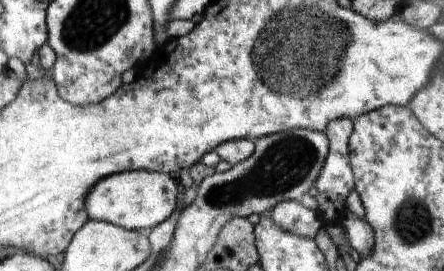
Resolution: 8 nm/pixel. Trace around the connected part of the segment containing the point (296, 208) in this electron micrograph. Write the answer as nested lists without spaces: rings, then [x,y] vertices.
[[[297,200],[279,202],[269,213],[274,221],[285,232],[293,232],[301,237],[313,238],[324,227],[324,222],[316,212],[305,207]]]

